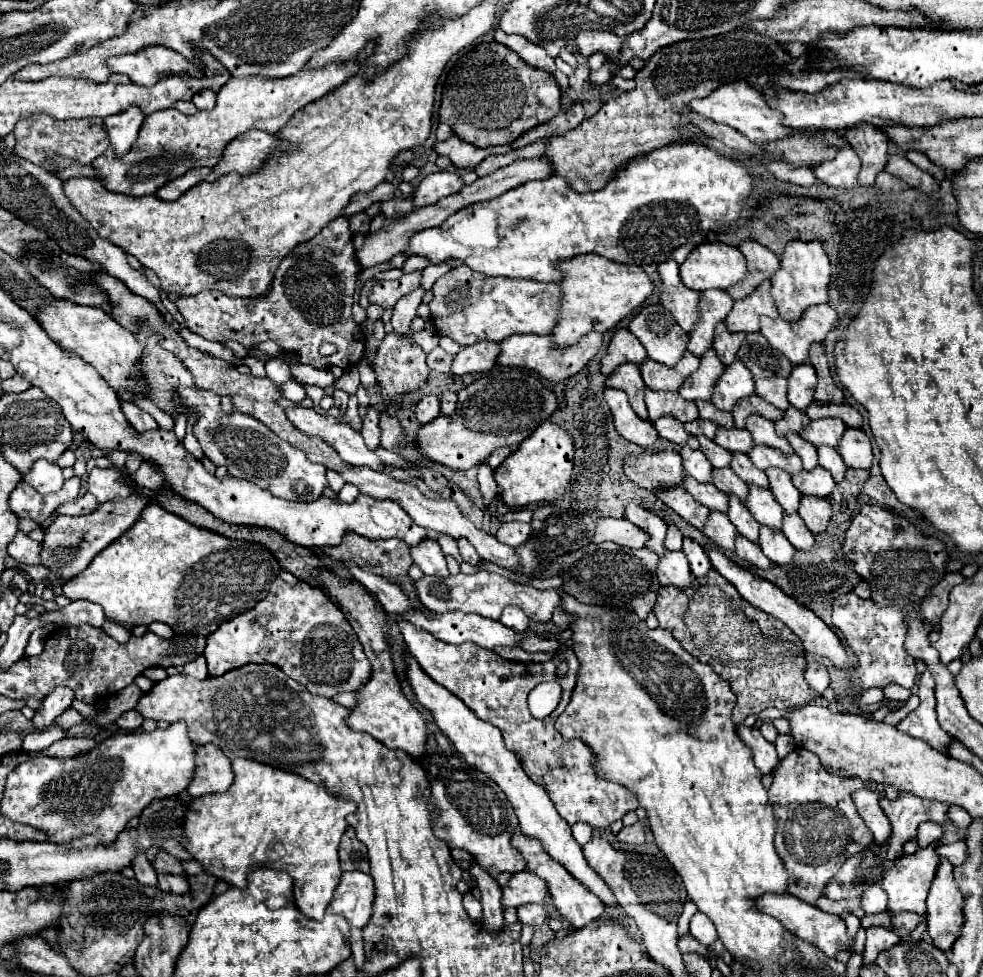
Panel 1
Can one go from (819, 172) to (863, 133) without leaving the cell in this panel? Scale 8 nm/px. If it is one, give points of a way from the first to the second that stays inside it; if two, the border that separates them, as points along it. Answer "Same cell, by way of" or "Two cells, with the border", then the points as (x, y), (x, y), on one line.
Two cells, with the border (841, 134), (848, 141), (848, 144), (854, 148), (859, 159), (862, 161), (861, 170), (857, 177), (859, 187)

